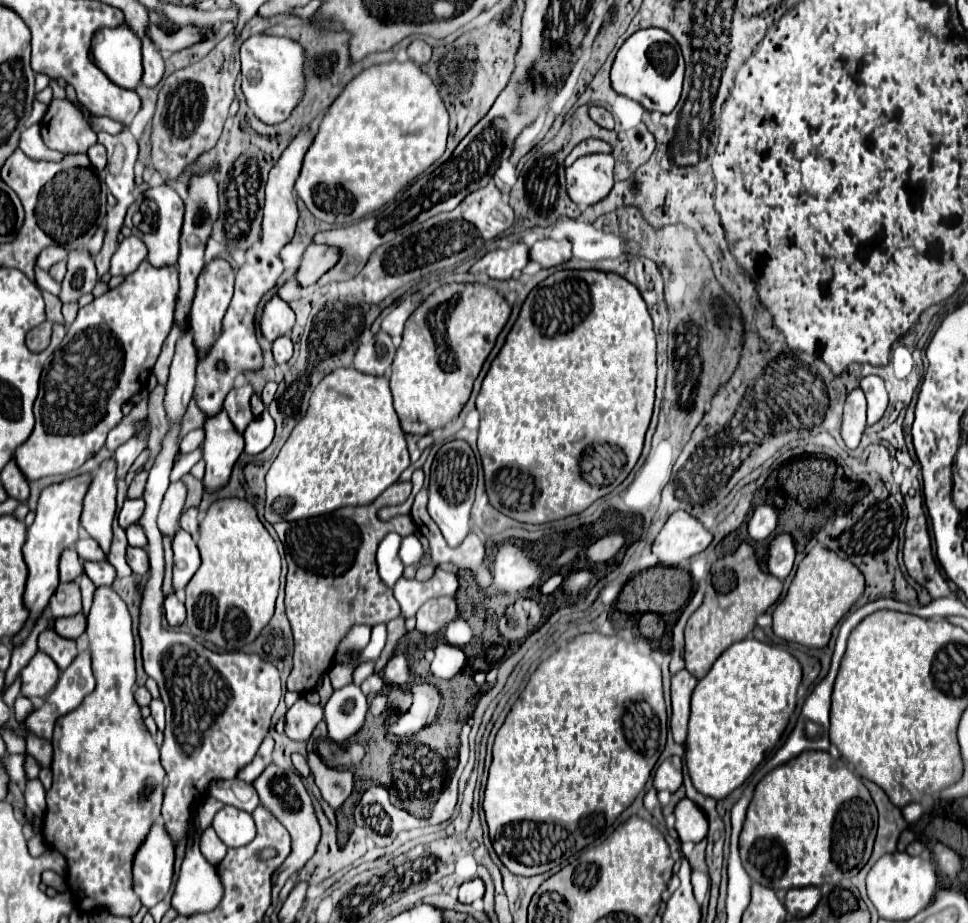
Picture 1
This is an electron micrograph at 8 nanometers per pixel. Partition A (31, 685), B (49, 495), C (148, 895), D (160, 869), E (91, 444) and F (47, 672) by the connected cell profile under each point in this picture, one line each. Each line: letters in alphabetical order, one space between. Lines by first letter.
A F
B
C D
E

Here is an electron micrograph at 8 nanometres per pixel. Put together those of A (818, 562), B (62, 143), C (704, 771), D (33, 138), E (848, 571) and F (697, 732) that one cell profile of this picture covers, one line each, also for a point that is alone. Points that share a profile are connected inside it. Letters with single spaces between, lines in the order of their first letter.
A E
B
C F
D

